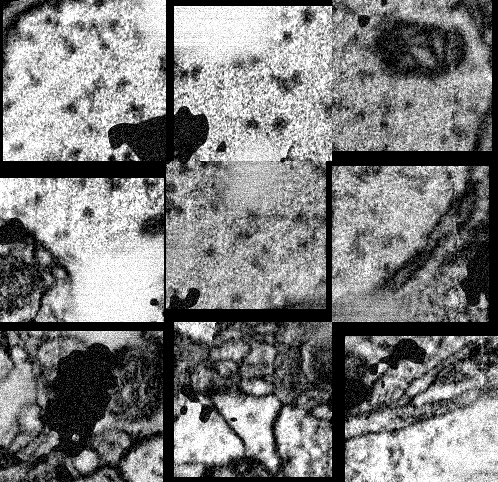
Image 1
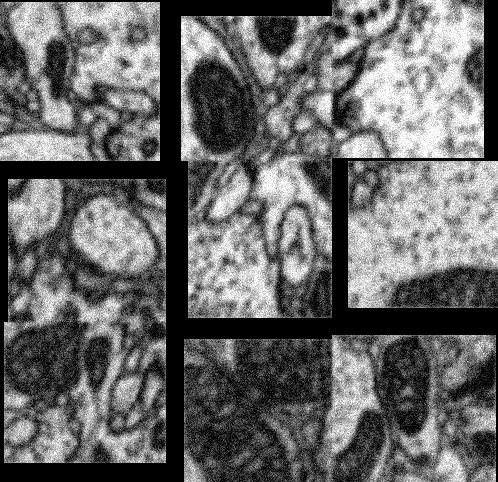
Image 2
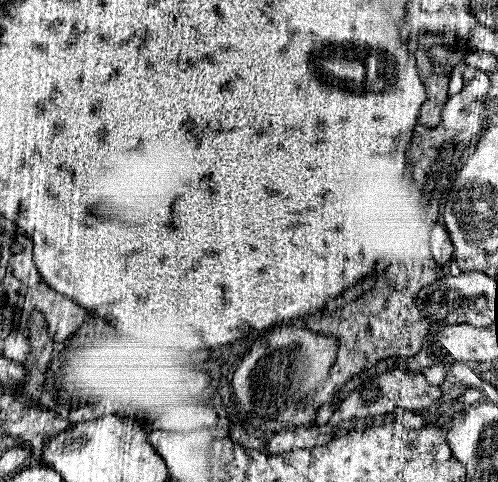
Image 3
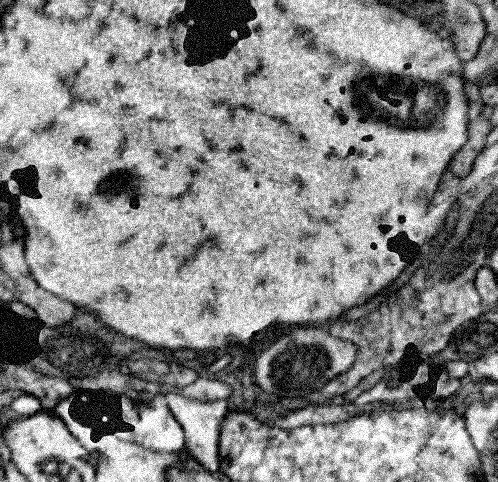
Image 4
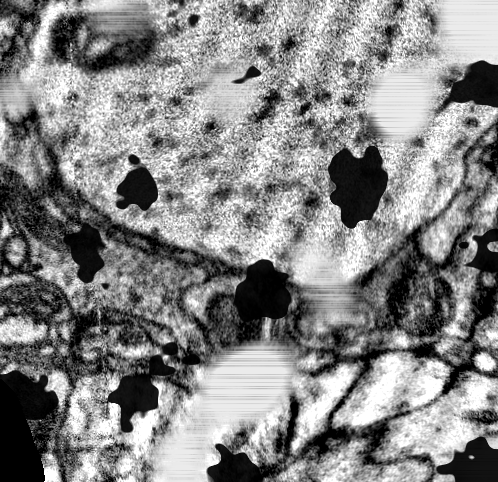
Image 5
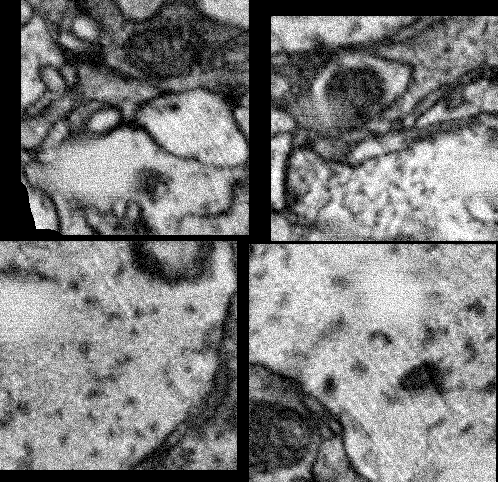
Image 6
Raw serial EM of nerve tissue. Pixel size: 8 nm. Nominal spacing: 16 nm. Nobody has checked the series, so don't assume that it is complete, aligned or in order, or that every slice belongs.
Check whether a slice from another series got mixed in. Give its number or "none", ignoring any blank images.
2

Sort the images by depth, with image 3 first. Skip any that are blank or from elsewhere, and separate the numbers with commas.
3, 6, 4, 5, 1

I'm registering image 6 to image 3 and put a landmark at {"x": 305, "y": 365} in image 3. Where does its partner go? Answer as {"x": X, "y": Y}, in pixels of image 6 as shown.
{"x": 382, "y": 84}

